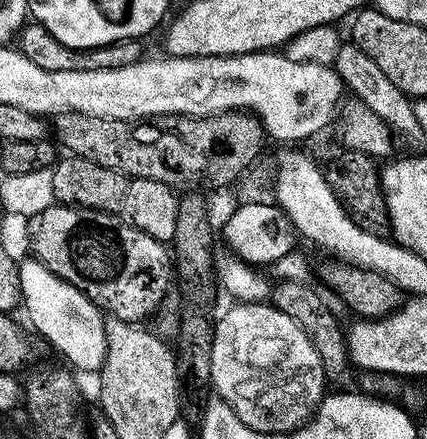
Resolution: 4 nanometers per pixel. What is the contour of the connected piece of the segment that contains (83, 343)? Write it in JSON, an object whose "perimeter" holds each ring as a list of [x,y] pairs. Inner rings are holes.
{"perimeter":[[[34,257],[19,263],[19,276],[23,290],[22,306],[27,306],[31,323],[68,359],[72,368],[98,372],[107,356],[105,315],[85,292],[79,291],[69,281],[54,275],[45,264]]]}

